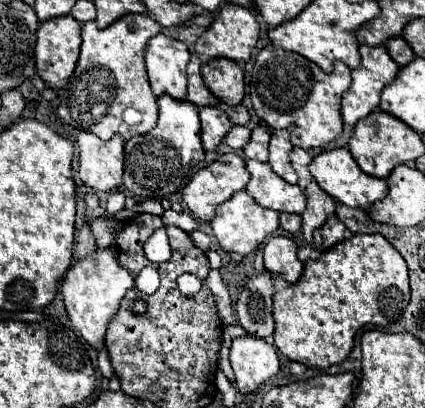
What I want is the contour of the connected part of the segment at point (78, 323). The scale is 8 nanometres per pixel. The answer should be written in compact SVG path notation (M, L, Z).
M110 248L96 250L88 258L78 260L66 272L62 288L60 288L64 296L64 306L66 306L70 322L80 330L80 334L90 346L100 348L104 344L108 322L112 322L112 318L118 314L120 300L132 286L134 286L134 278L128 274L128 270L120 268L116 260L116 252Z

